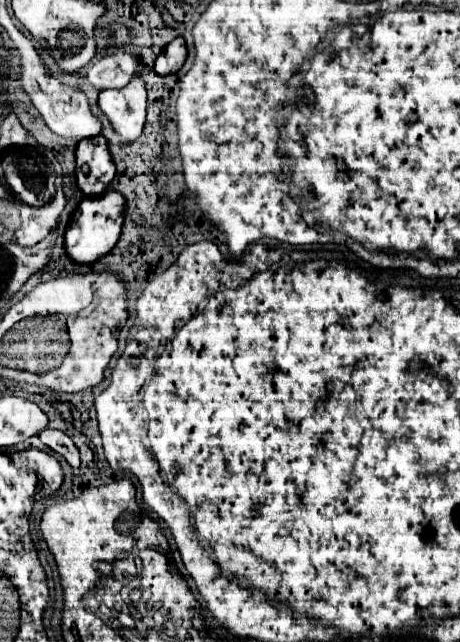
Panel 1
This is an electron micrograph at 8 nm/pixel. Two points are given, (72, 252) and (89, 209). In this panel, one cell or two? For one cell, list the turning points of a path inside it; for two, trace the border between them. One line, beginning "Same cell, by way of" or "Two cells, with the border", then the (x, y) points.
Same cell, by way of (79, 249)

